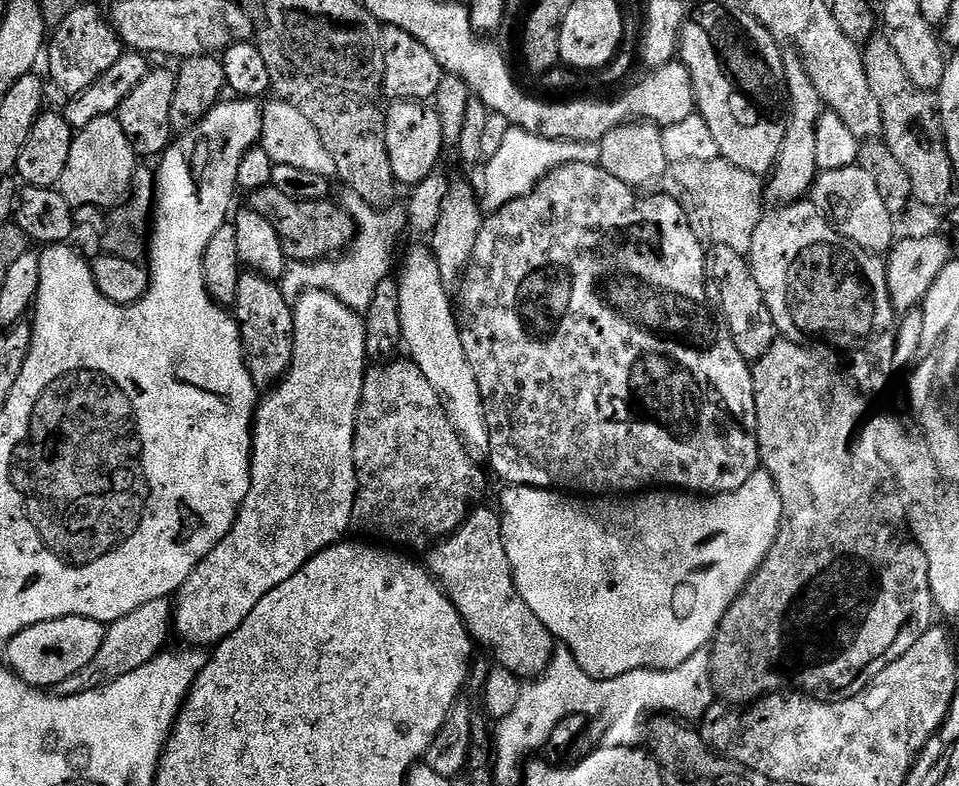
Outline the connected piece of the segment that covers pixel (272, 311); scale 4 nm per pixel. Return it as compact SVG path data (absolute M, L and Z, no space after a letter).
M241 271L238 278L238 298L230 305L240 331L244 347L244 361L250 378L257 389L271 390L283 380L290 370L294 358L294 314L293 305L284 297L279 283L268 280L262 274Z

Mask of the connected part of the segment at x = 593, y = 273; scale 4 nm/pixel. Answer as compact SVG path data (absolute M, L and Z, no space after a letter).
M563 164L563 165L562 165L562 166L561 166L561 167L560 167L560 168L555 168L555 169L554 169L554 171L553 171L553 172L549 172L549 173L548 173L548 175L547 175L547 176L545 176L545 177L544 177L544 179L542 179L542 180L539 180L539 182L538 182L538 183L537 183L537 184L536 184L536 187L535 187L535 188L533 188L533 189L532 189L532 191L530 191L530 192L528 192L528 193L527 193L527 194L525 194L525 195L524 195L524 196L523 196L523 197L522 197L522 198L518 198L518 199L517 199L517 200L511 200L511 201L510 201L510 203L508 203L508 204L507 204L507 205L506 205L506 206L502 206L502 207L501 207L501 208L500 208L500 209L498 209L498 210L497 210L497 211L496 211L496 212L494 212L494 213L491 213L491 214L488 214L488 215L485 215L485 216L484 216L484 217L483 217L483 224L482 224L482 226L481 226L481 229L480 229L480 230L478 230L478 236L477 236L477 241L476 241L476 242L474 242L474 250L473 250L473 253L472 253L472 254L471 254L471 256L470 256L470 260L469 260L469 262L468 262L468 266L467 266L467 268L466 268L466 269L465 269L465 271L464 271L464 272L463 272L463 277L462 277L462 279L461 279L461 280L460 280L460 282L459 282L459 284L458 284L458 290L460 290L460 300L459 300L459 296L458 296L458 304L459 304L459 307L460 307L460 304L461 304L461 306L462 306L462 307L464 307L464 316L463 316L463 312L462 312L462 339L463 339L463 342L464 342L464 349L465 349L465 350L466 350L466 358L467 358L467 359L468 359L468 361L469 361L469 362L470 362L470 370L474 370L474 378L478 378L478 390L479 390L479 391L480 391L480 393L481 393L481 394L482 394L482 402L483 402L483 403L484 403L484 415L485 415L485 417L486 417L486 419L487 419L487 421L488 421L488 433L489 433L489 434L490 434L490 446L489 446L489 447L488 447L488 455L487 455L487 457L486 457L486 460L487 460L487 463L488 463L488 462L490 462L490 463L492 463L492 468L493 468L493 469L492 469L492 468L491 468L491 471L492 471L492 472L493 472L493 473L495 473L495 472L494 472L494 471L496 471L496 472L497 472L497 474L498 474L498 475L500 475L500 476L501 476L501 478L502 478L502 479L504 479L504 480L505 480L505 481L504 481L504 482L503 482L503 483L504 483L504 484L505 484L505 485L508 485L508 486L519 486L519 487L521 487L521 488L546 488L546 489L549 489L549 490L559 490L559 491L561 491L561 492L563 492L563 493L565 493L565 494L583 494L583 495L584 495L584 496L585 496L585 497L588 497L588 498L612 498L612 497L615 497L615 496L616 496L616 495L617 495L617 494L639 494L639 493L641 493L641 492L643 492L643 491L645 491L645 490L683 490L683 491L685 491L685 492L687 492L687 493L689 493L689 494L719 494L719 493L722 493L722 492L733 492L733 491L734 491L734 490L738 490L738 489L739 489L739 488L740 488L740 487L741 487L741 486L742 486L742 485L743 485L743 484L744 484L744 483L745 483L745 482L746 482L746 481L747 481L747 480L748 480L748 479L749 479L749 478L750 478L750 474L754 474L754 473L755 473L755 472L757 472L757 471L758 471L758 469L759 469L759 468L760 468L760 467L761 467L761 463L760 463L760 451L759 451L759 450L758 450L758 438L757 438L757 437L756 437L756 407L755 407L755 406L754 406L754 382L753 382L753 381L752 381L752 370L751 370L751 367L750 367L750 364L749 364L749 361L747 361L747 360L745 360L745 359L744 359L744 356L743 356L743 355L742 355L742 354L738 354L738 346L734 346L734 342L733 342L733 341L732 341L732 339L731 339L731 338L730 338L730 334L729 334L729 333L728 333L728 329L727 329L727 328L725 328L725 327L724 327L724 325L723 325L723 323L721 323L721 321L720 321L720 320L719 320L719 319L718 319L718 316L717 316L717 313L716 313L716 312L715 312L715 311L714 311L714 308L713 308L713 305L712 305L712 304L711 304L711 303L710 303L710 288L709 288L709 285L708 285L708 284L707 284L707 283L706 283L706 277L705 277L705 274L704 274L704 253L705 253L705 251L706 251L706 248L705 248L705 245L704 245L704 244L703 244L703 243L702 243L702 242L701 242L701 241L700 241L700 240L699 240L699 239L698 239L698 237L697 237L697 236L696 236L696 235L695 235L695 234L694 234L694 230L693 230L693 229L692 229L692 227L691 227L691 226L690 226L690 222L689 222L689 221L688 221L688 219L687 219L687 218L686 218L686 214L685 214L685 213L684 213L684 211L683 211L683 210L682 210L682 206L678 206L678 202L674 202L674 201L673 201L673 200L672 200L672 199L671 199L671 198L669 198L669 197L668 197L668 196L666 196L666 195L663 195L663 194L655 194L655 195L656 195L656 196L648 196L648 197L646 197L646 198L645 198L645 200L639 200L639 198L638 198L638 197L636 197L636 196L639 196L639 195L638 195L638 192L637 192L637 189L635 189L635 188L631 188L631 186L630 186L630 185L628 185L628 184L627 184L627 183L626 183L626 182L618 182L618 178L614 178L614 174L606 174L606 170L605 170L605 169L604 169L604 168L601 168L601 167L600 167L600 165L599 165L599 164Z

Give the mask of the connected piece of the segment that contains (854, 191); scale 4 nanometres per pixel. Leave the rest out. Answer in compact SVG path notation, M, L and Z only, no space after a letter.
M858 166L820 172L812 183L810 203L848 243L858 246L863 252L887 253L897 239L898 233L892 225L894 214L886 210L886 202L882 202L874 178Z

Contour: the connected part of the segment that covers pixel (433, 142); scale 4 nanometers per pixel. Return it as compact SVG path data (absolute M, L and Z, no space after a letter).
M398 100L387 105L386 154L390 154L390 170L394 170L397 185L418 185L430 173L437 171L440 155L445 155L442 122L435 107L415 100Z

